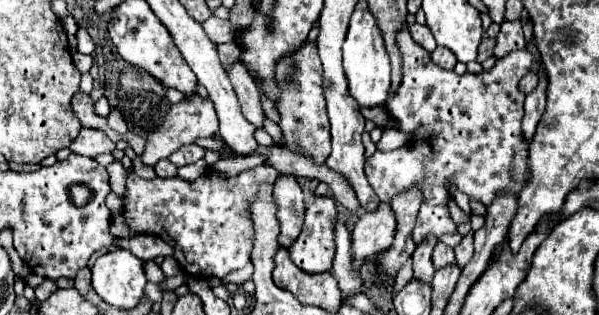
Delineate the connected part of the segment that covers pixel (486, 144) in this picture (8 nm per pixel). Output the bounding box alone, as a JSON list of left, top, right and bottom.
[364,26,532,244]

